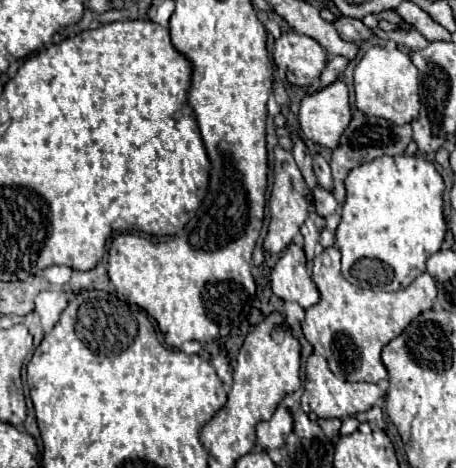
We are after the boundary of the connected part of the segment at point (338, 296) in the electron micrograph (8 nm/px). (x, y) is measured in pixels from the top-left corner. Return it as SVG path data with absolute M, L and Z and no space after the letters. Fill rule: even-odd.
M335 246L325 248L313 260L313 282L319 288L321 300L305 312L301 324L305 338L313 346L313 352L323 356L331 372L347 382L379 382L387 378L387 370L381 362L381 350L387 342L397 338L411 320L421 312L427 312L435 298L437 288L433 278L423 272L407 288L397 292L375 292L349 284L339 270L341 254Z

